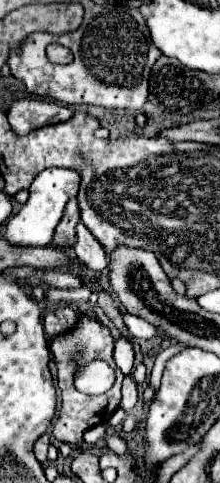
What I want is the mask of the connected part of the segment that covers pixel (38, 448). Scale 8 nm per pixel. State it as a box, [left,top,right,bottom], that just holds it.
[33,433,49,463]

